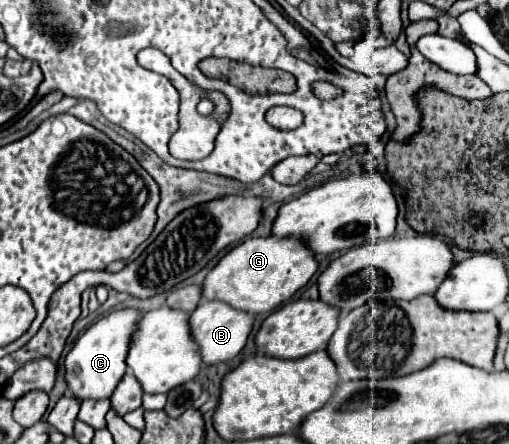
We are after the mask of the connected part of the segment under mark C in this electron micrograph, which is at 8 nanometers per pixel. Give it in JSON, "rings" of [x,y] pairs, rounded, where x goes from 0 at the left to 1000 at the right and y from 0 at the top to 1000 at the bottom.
{"rings":[[[261,694],[246,698],[226,698],[210,707],[206,716],[191,721],[179,739],[171,739],[139,784],[139,793],[128,802],[128,860],[132,860],[132,883],[139,883],[143,896],[163,905],[167,896],[179,901],[206,901],[222,887],[226,869],[250,838],[246,824],[246,802],[253,788],[257,752],[265,748],[273,703]]]}

